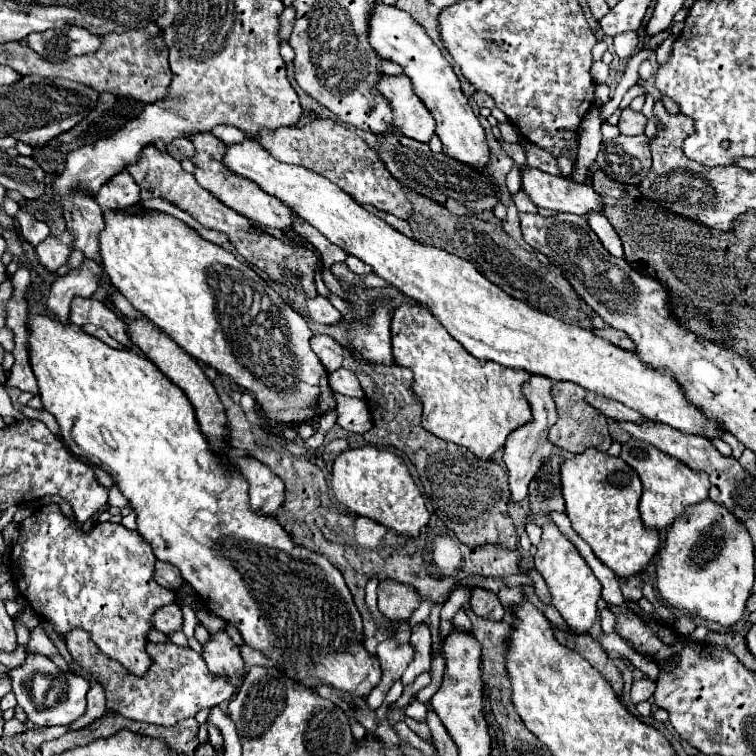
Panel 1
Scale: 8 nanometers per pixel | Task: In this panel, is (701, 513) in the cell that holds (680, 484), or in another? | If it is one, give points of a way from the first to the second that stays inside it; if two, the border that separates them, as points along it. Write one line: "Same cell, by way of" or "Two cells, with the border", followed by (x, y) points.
Two cells, with the border (667, 529), (672, 526), (676, 518), (687, 514), (687, 509), (690, 506), (695, 506), (709, 499)

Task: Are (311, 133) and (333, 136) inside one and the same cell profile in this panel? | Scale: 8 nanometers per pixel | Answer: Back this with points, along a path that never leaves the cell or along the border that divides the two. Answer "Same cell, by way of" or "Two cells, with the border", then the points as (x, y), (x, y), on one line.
Same cell, by way of (318, 133)

